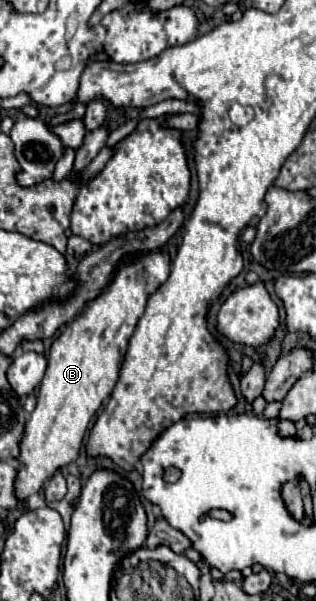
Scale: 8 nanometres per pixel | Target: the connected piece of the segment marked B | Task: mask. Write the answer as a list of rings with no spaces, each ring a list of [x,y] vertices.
[[[152,251],[152,255],[144,255],[144,259],[136,259],[136,263],[124,263],[120,271],[116,271],[116,279],[112,279],[112,287],[104,291],[104,295],[98,295],[94,301],[86,305],[86,309],[64,329],[64,333],[52,343],[50,355],[48,355],[48,367],[46,375],[40,385],[38,393],[38,405],[32,411],[30,421],[26,423],[24,437],[20,443],[20,463],[24,469],[18,469],[16,477],[16,497],[28,499],[28,495],[38,493],[40,487],[54,475],[56,469],[72,463],[78,457],[78,451],[82,447],[82,439],[86,435],[86,427],[90,425],[92,417],[104,403],[104,399],[112,393],[122,359],[128,349],[128,341],[134,333],[134,327],[138,319],[144,313],[148,297],[166,281],[170,271],[170,259],[162,251]]]

